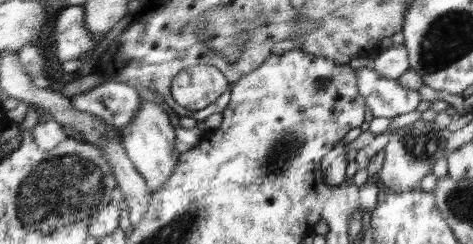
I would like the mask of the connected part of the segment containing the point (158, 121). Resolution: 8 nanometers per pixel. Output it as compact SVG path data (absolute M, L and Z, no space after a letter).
M142 99L134 119L121 130L121 144L136 170L146 179L150 195L170 180L181 156L178 154L176 133L168 113L156 102L145 99Z

